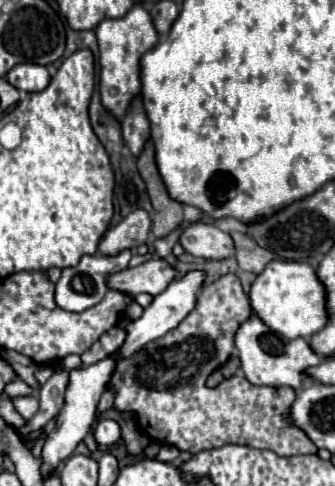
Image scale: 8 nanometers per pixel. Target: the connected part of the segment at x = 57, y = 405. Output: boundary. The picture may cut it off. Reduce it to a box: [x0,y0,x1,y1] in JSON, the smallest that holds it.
[17,364,67,438]

